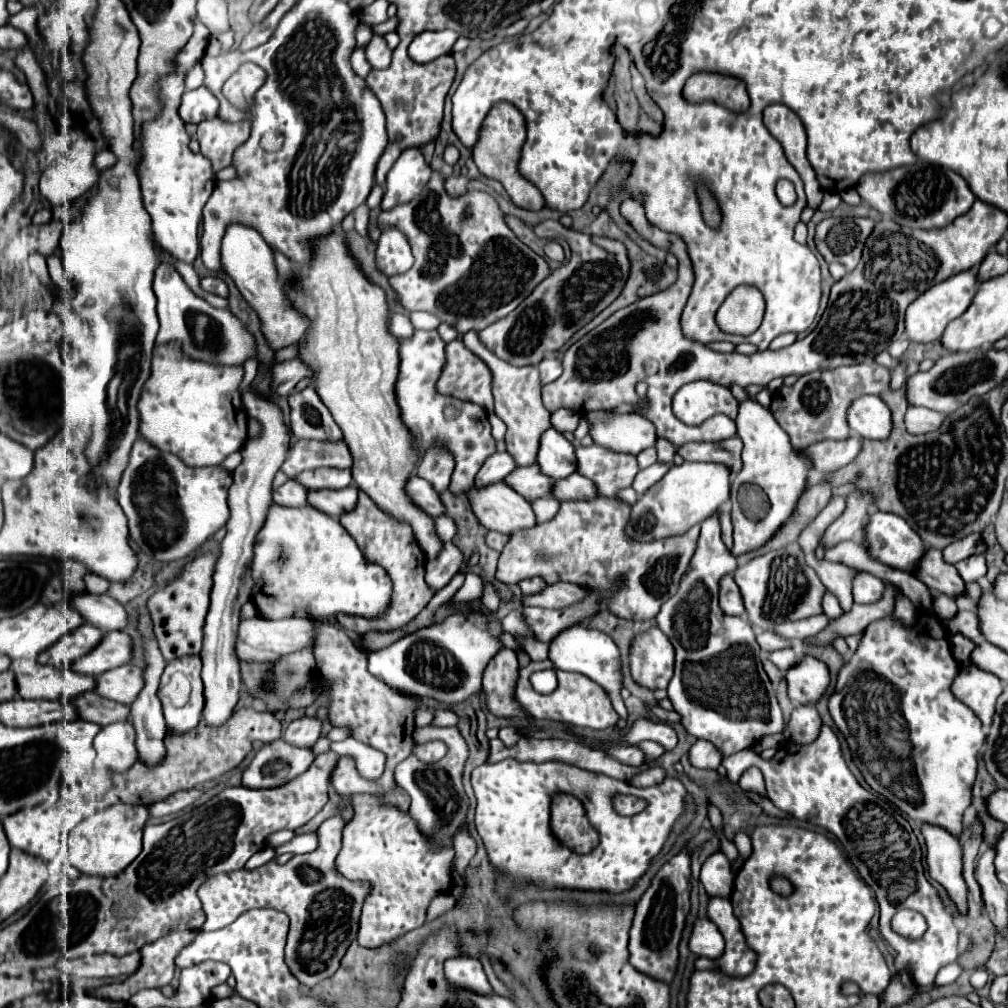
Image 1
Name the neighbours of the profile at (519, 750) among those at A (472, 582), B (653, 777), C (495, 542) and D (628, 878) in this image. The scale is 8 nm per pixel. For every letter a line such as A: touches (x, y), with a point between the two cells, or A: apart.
A: apart
B: touches (638, 773)
C: apart
D: touches (561, 761)

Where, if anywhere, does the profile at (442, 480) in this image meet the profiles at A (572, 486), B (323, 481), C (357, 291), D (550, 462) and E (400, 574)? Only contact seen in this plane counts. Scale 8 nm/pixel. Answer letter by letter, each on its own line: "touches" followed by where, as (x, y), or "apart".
A: apart
B: apart
C: touches (417, 464)
D: apart
E: apart

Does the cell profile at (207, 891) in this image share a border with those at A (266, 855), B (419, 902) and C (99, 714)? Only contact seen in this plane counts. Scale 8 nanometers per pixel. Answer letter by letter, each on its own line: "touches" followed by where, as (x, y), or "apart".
A: touches (260, 865)
B: touches (351, 881)
C: apart

